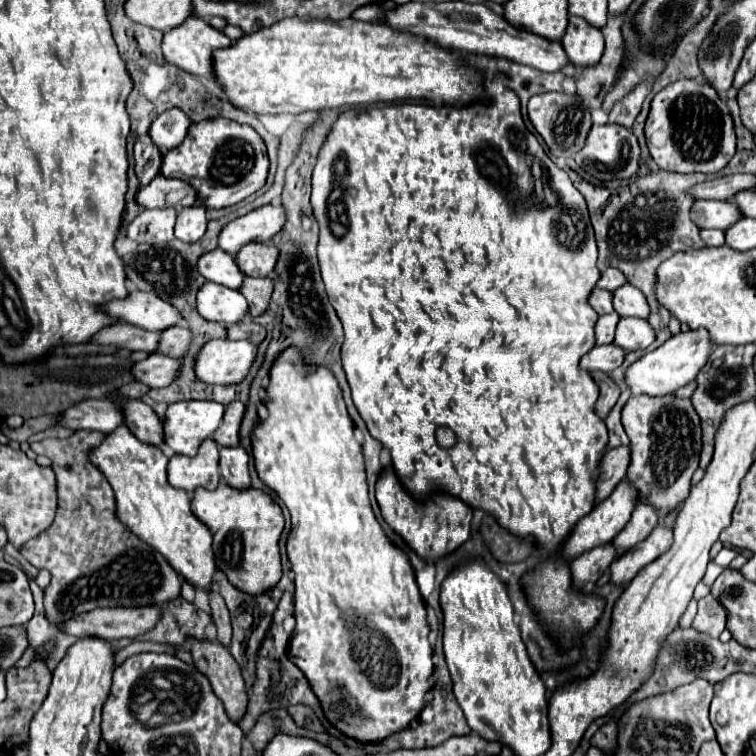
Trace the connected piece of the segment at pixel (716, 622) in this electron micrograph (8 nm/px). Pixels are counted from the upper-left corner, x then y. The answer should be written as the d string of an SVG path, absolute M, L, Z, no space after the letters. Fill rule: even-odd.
M707 595L699 601L699 611L695 615L693 629L697 629L699 633L707 633L715 639L719 639L719 635L725 631L725 609L713 595Z

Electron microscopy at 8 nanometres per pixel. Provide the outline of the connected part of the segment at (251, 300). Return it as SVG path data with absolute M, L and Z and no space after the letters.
M245 277L239 287L239 293L247 299L249 315L257 317L269 305L273 293L273 281L269 277Z

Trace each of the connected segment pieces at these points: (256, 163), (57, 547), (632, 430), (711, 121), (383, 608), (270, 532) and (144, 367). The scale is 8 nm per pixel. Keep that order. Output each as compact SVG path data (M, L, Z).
M207 119L193 123L185 141L163 155L161 175L189 183L197 193L197 203L207 209L223 209L235 205L265 185L269 159L265 143L251 125L229 119Z
M75 431L69 439L43 439L35 443L35 451L47 455L53 463L53 471L57 475L57 493L59 493L59 509L49 531L41 533L33 541L21 547L21 555L35 565L37 569L47 569L51 573L51 583L45 589L43 605L45 617L49 625L61 631L61 625L71 617L87 613L97 607L141 607L141 605L163 605L175 599L181 591L179 573L169 565L169 561L155 551L151 545L141 541L137 535L129 533L129 529L117 517L117 503L111 485L97 471L95 465L89 463L89 449L97 447L103 441L103 433L97 431Z
M631 397L623 407L623 427L631 441L631 463L627 481L639 491L639 501L657 509L665 519L685 501L691 475L699 465L701 425L689 399L669 397Z
M681 79L661 89L645 123L647 145L653 161L665 171L717 173L735 155L737 137L727 103L705 81Z
M287 347L285 351L281 351L277 355L277 359L273 361L271 369L269 369L269 385L267 385L267 417L259 419L251 431L251 443L253 443L253 457L255 457L255 469L259 479L277 493L277 497L287 505L289 513L291 513L291 533L287 539L287 555L291 561L291 569L295 571L295 631L291 637L291 645L289 645L289 655L293 659L293 663L297 667L303 669L305 677L309 677L309 683L313 685L313 691L317 693L325 717L329 719L331 725L335 725L339 731L343 731L349 737L355 737L357 741L381 741L385 737L389 737L395 731L405 729L411 719L419 717L421 709L423 709L423 699L425 693L429 691L429 675L433 671L433 649L429 643L429 623L427 623L427 611L425 611L425 603L423 597L419 593L419 587L415 583L415 571L409 563L409 557L405 555L405 551L401 551L399 547L395 547L391 543L391 539L385 535L381 523L377 521L369 495L367 495L367 481L365 481L365 465L363 465L363 453L361 453L361 445L355 439L353 433L353 421L347 413L343 395L341 395L341 387L335 379L335 373L327 367L311 367L305 365L301 361L301 353L297 347Z
M225 481L215 491L197 489L191 501L193 515L213 533L213 553L217 569L221 569L229 583L247 595L259 595L273 589L281 579L279 539L285 529L281 507L259 489L237 491Z
M149 355L147 359L131 367L131 375L135 381L145 383L149 387L165 387L175 379L177 369L179 359L171 359L165 355Z

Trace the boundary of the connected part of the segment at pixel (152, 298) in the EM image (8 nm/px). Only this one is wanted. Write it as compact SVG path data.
M133 291L125 299L113 299L105 303L103 311L113 319L137 325L145 331L161 331L181 319L173 305L165 303L155 293L145 291Z

